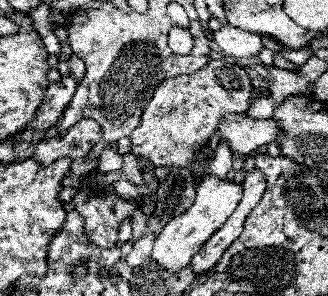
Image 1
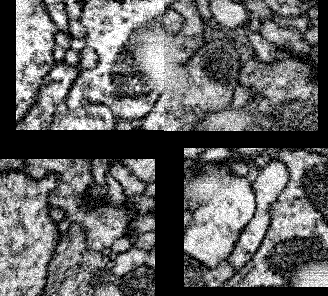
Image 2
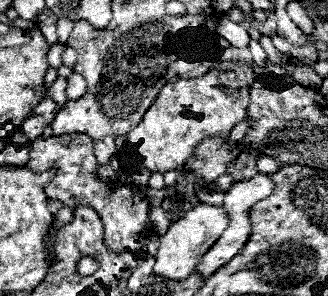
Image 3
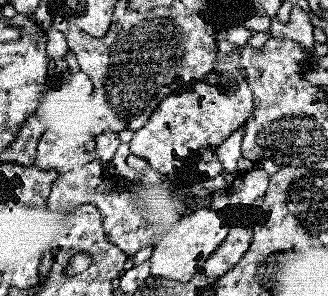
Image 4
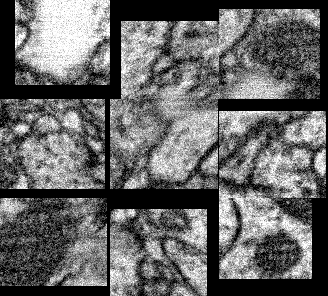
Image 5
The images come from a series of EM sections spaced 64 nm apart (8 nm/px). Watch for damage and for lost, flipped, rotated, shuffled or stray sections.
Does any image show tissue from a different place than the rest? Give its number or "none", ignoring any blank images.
none

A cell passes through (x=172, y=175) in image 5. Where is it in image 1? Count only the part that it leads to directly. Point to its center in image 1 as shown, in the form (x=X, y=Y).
(x=181, y=239)

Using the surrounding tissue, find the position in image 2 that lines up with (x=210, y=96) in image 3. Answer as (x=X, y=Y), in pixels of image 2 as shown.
(x=197, y=83)

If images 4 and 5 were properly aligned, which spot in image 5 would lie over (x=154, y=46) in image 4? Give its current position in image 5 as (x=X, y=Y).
(x=39, y=241)

